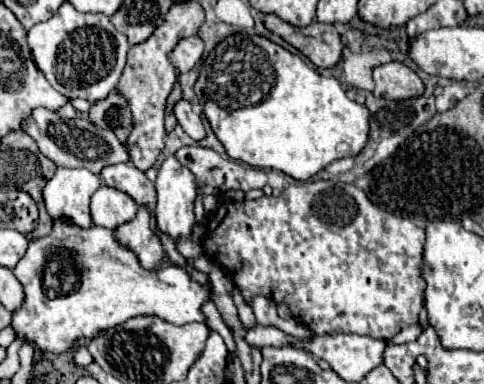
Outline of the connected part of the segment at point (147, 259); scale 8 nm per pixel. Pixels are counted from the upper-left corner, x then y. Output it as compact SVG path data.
M141 207L133 221L127 221L115 229L115 239L123 247L131 249L143 269L155 269L163 259L163 247L159 237L149 227L149 209Z

